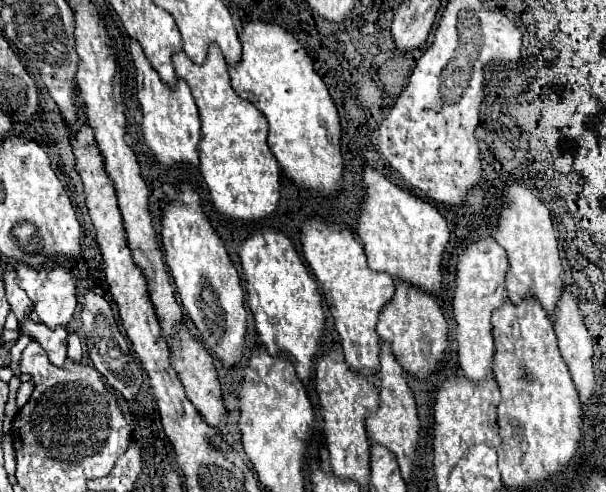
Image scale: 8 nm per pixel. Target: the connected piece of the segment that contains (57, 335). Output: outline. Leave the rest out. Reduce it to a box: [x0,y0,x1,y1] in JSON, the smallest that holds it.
[19,313,67,367]

